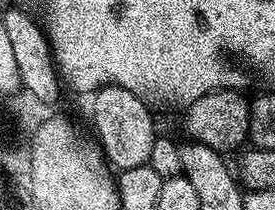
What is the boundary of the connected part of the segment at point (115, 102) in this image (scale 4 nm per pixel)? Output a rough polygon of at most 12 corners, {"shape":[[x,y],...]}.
{"shape":[[118,84],[92,93],[93,128],[117,170],[148,164],[159,128]]}

